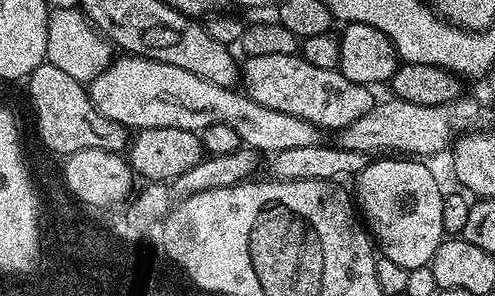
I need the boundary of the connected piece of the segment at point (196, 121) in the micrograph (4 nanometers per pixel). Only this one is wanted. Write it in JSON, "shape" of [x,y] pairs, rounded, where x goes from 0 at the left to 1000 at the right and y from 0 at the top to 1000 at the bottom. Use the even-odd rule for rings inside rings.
{"shape":[[[230,193],[220,226],[178,280],[176,301],[192,365],[200,365],[216,405],[232,405],[269,446],[297,432],[370,432],[404,446],[426,432],[426,419],[459,419],[459,432],[475,432],[489,486],[535,527],[644,480],[642,429],[620,405],[604,405],[604,392],[531,365],[531,351],[485,301],[426,284],[426,270],[394,257],[394,243],[303,196]]]}

